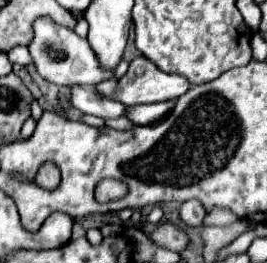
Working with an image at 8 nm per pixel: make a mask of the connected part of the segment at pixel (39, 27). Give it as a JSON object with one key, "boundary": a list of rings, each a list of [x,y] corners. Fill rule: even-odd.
{"boundary":[[[38,19],[34,23],[34,39],[28,49],[38,73],[54,85],[98,85],[100,81],[114,77],[114,71],[106,71],[98,63],[98,57],[86,39],[78,37],[66,27],[58,27],[58,23],[52,19]]]}

